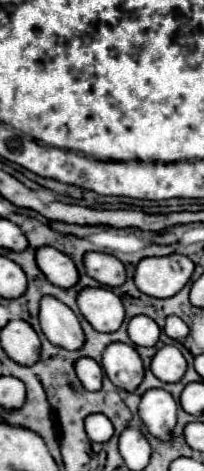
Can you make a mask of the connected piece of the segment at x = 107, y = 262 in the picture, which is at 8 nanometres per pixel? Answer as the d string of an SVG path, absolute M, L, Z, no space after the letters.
M90 252L84 258L84 266L86 266L86 274L90 278L98 280L102 286L116 288L116 286L122 286L126 282L126 268L114 256Z

